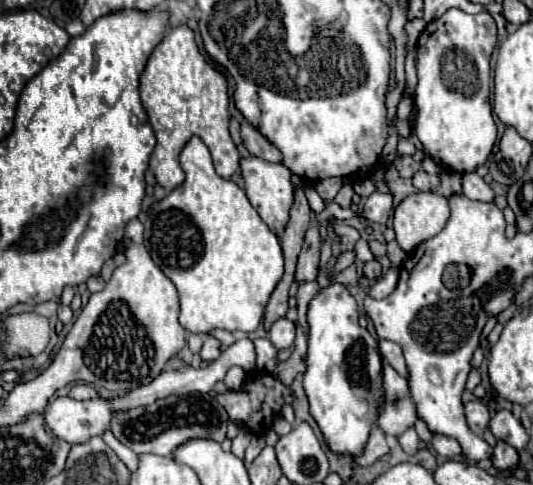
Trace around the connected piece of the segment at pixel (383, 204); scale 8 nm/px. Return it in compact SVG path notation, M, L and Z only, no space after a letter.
M371 193L365 207L363 207L363 217L367 221L375 221L375 223L381 223L385 225L387 219L391 217L391 211L393 211L393 195L391 193Z

